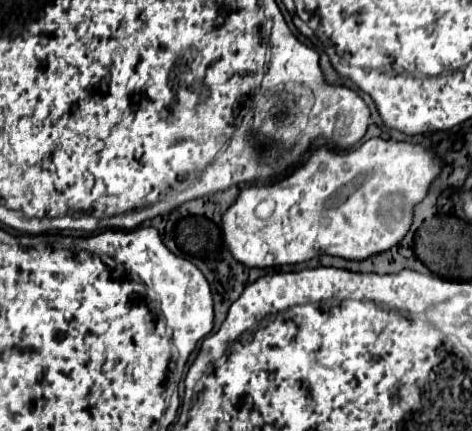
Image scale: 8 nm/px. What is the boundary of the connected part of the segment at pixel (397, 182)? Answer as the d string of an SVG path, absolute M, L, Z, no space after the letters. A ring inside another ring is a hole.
M381 137L367 140L365 144L341 154L335 154L329 148L321 148L289 178L277 183L254 184L251 188L245 188L235 204L223 214L225 242L235 260L243 262L245 266L259 268L297 264L319 254L341 256L343 252L347 252L349 260L369 258L371 254L389 250L407 234L413 220L413 206L425 198L427 188L441 172L441 165L441 158L432 147L425 148L421 144L385 140ZM265 198L275 200L275 212L267 220L261 220L255 216L255 206Z

